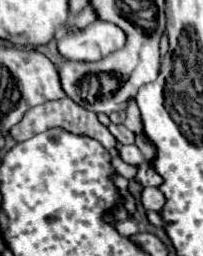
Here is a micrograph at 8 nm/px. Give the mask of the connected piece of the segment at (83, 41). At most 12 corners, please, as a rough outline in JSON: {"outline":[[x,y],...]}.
{"outline":[[93,21],[57,41],[73,61],[97,61],[125,47],[125,31]]}

